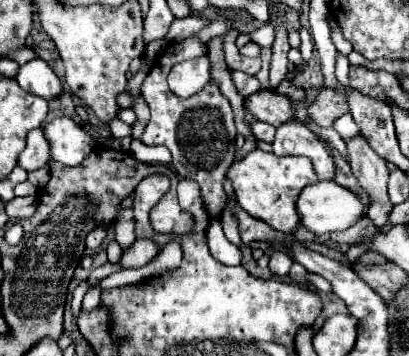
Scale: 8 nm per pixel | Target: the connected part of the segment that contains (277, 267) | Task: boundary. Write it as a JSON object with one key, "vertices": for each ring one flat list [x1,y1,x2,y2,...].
{"vertices":[[277,249,277,251,271,255,269,269,271,269,271,273,273,273,275,277,285,277,285,275,289,273,291,265,293,265,293,259,291,259,287,253,283,253,283,251]]}

